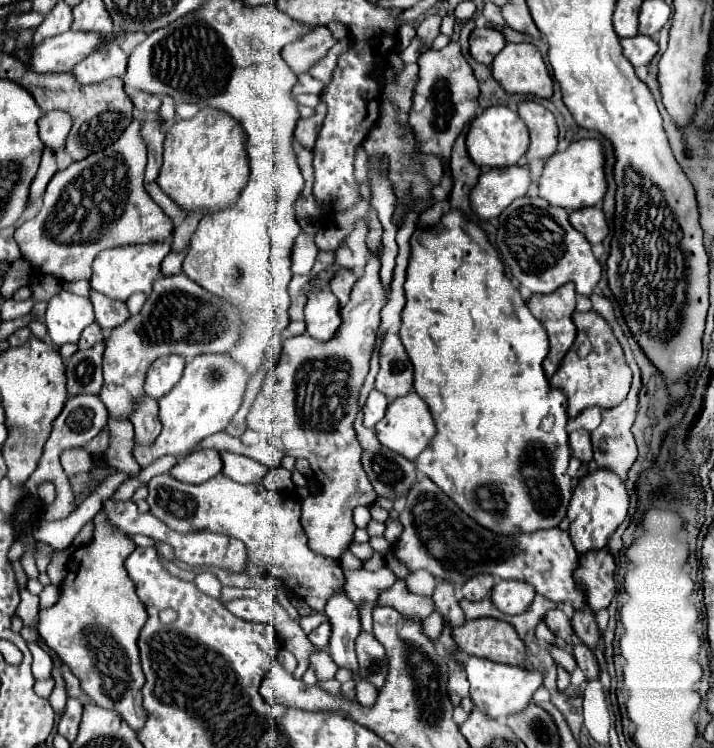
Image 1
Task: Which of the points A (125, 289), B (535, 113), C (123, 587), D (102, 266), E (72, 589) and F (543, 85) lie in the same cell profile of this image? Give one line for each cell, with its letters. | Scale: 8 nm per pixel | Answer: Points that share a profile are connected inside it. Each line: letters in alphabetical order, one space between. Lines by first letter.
A D
B
C E
F

